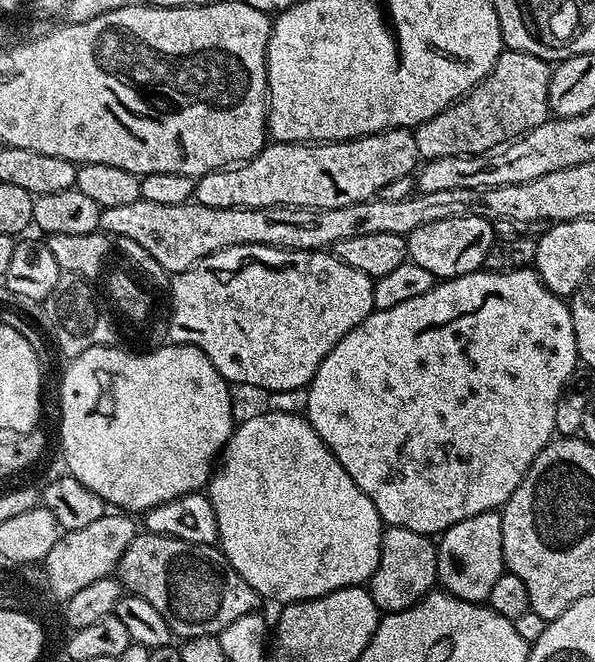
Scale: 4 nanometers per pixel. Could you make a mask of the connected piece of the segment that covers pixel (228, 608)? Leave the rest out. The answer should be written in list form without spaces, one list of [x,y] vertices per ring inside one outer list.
[[[147,530],[141,531],[132,539],[130,546],[126,546],[126,554],[122,554],[118,569],[118,579],[131,595],[146,598],[162,618],[166,618],[166,626],[172,631],[173,637],[187,638],[190,636],[214,636],[234,618],[242,618],[242,614],[257,611],[258,597],[256,592],[230,566],[219,547],[211,544],[195,544],[186,542],[182,538],[174,538],[166,534],[154,534]]]

